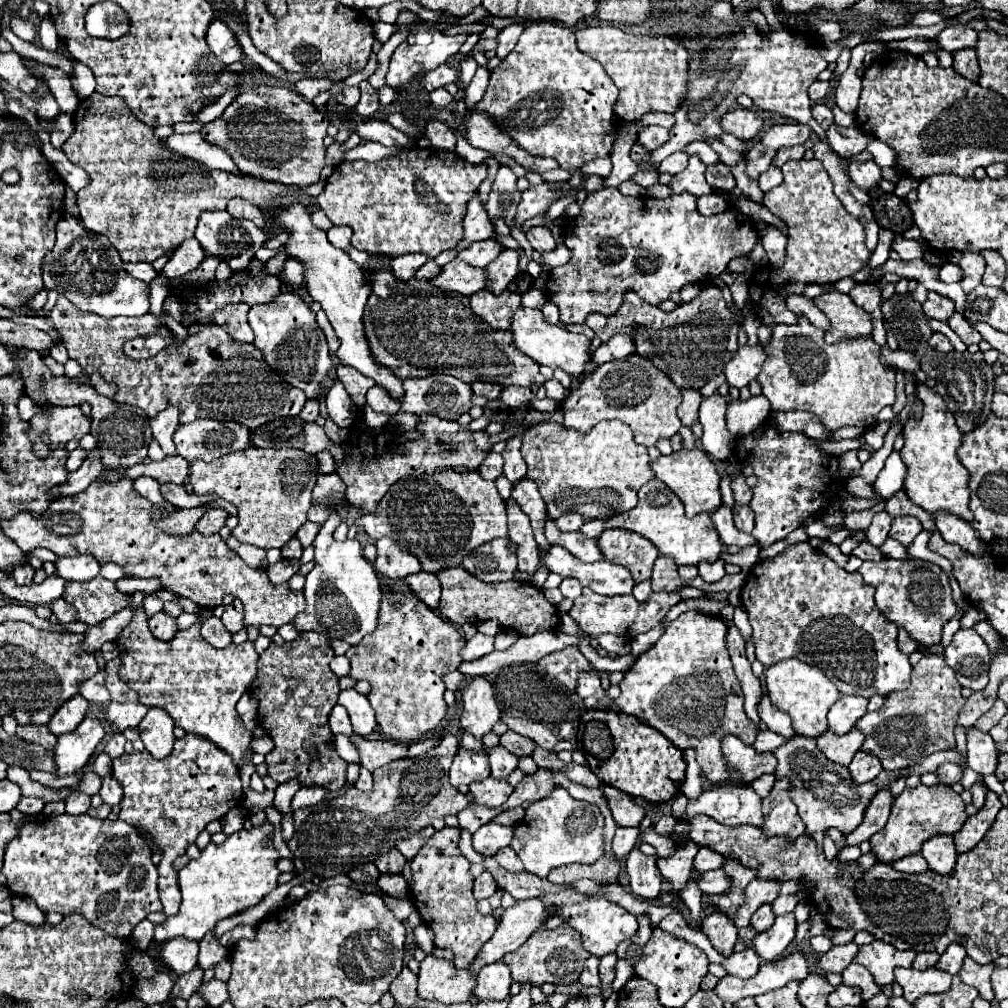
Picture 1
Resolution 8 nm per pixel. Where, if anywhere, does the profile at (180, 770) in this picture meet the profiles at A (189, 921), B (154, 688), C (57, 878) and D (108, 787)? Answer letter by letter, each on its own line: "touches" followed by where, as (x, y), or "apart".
A: touches (180, 895)
B: touches (215, 744)
C: touches (158, 890)
D: touches (120, 785)

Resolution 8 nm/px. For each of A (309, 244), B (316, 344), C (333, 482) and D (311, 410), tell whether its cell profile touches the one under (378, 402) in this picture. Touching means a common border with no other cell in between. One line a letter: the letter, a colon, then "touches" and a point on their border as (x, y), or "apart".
A: touches (387, 392)
B: apart
C: apart
D: apart

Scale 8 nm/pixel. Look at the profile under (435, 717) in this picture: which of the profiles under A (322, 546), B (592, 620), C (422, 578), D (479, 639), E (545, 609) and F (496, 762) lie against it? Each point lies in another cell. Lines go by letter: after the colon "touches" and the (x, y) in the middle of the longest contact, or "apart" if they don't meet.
A: touches (375, 627)
B: apart
C: touches (427, 605)
D: touches (461, 651)
E: touches (447, 619)
F: apart

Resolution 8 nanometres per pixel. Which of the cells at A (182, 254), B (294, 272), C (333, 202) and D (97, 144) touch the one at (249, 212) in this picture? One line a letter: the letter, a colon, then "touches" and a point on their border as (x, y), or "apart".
A: apart
B: apart
C: apart
D: touches (244, 199)

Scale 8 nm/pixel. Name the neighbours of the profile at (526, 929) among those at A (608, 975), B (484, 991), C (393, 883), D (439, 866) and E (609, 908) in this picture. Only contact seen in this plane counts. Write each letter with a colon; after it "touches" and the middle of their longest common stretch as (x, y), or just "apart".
A: apart
B: touches (488, 964)
C: apart
D: touches (483, 945)
E: touches (544, 901)

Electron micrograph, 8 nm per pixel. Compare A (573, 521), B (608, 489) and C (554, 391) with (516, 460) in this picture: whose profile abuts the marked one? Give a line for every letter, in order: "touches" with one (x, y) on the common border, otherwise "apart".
A: apart
B: touches (523, 457)
C: apart

